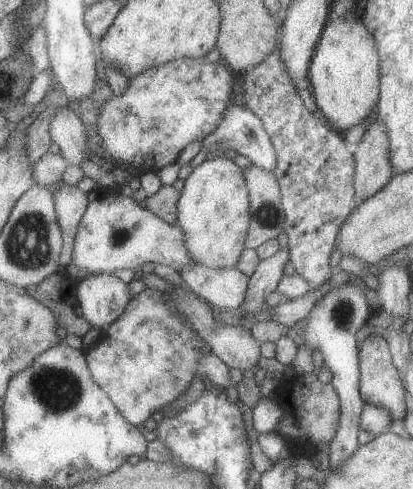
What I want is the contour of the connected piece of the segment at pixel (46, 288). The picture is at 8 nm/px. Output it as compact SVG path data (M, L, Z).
M60 265L58 270L50 274L44 282L40 282L38 286L28 286L25 289L32 298L54 312L58 325L64 326L67 334L83 337L92 326L78 311L76 288L77 282L70 282L66 276L66 270Z

